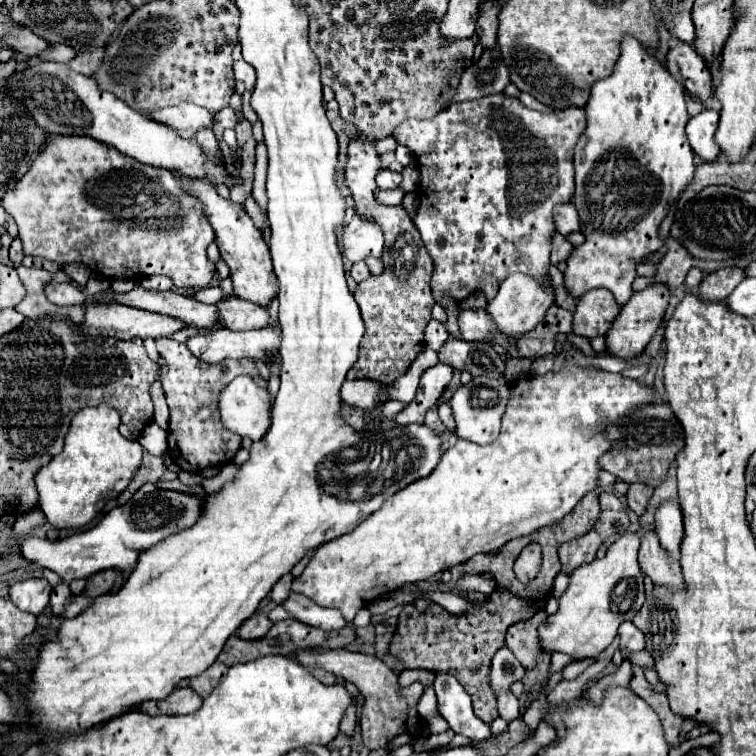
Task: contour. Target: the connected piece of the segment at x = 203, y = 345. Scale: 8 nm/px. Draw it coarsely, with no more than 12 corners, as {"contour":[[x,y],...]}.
{"contour":[[221,327],[187,339],[209,363],[243,357],[269,363],[279,355],[281,327]]}

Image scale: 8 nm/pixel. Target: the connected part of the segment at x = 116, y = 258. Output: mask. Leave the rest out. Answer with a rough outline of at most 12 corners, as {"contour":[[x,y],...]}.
{"contour":[[49,135],[1,199],[25,255],[207,287],[167,169]]}

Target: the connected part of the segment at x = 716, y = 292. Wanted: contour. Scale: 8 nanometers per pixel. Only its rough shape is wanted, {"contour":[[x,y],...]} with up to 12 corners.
{"contour":[[725,267],[699,285],[703,299],[727,299],[745,267]]}

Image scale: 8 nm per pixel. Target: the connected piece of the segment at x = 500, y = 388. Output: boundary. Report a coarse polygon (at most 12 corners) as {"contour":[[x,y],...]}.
{"contour":[[481,375],[449,399],[457,435],[495,441],[507,405],[505,377]]}

